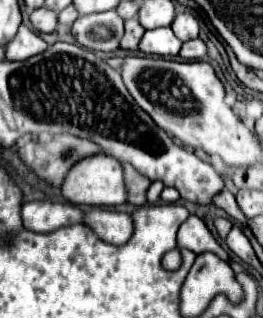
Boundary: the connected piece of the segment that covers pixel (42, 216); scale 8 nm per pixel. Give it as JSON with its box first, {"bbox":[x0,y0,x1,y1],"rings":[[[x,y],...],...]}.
{"bbox":[23,200,83,232],"rings":[[[35,200],[23,206],[23,226],[33,232],[53,232],[61,226],[81,222],[83,212],[69,202]]]}

